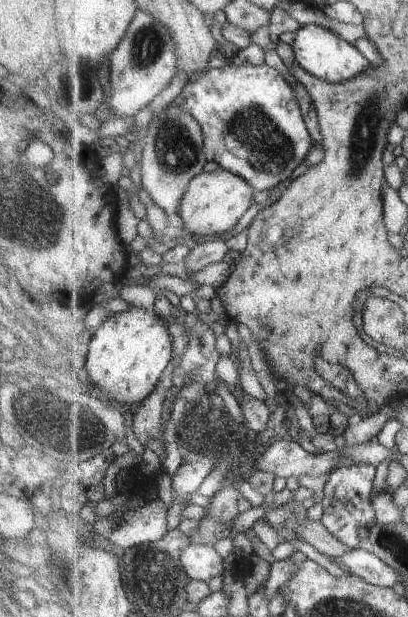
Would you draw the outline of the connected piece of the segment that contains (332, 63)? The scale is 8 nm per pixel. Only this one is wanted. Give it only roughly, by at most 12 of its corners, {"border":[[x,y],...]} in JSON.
{"border":[[303,24],[292,43],[296,62],[340,84],[369,61],[335,32]]}

